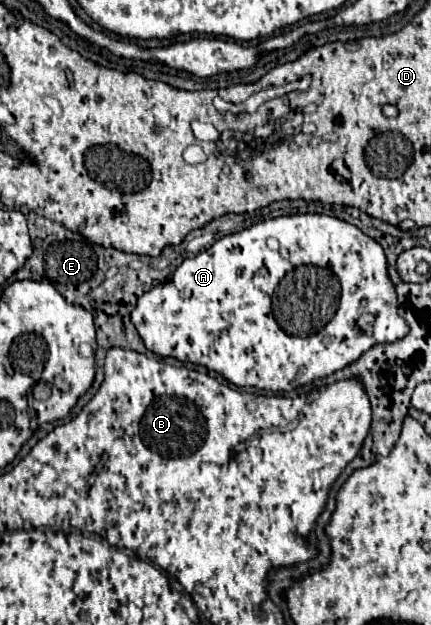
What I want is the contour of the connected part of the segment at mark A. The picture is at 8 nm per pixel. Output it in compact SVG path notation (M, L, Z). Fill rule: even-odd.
M306 213L306 215L286 215L286 217L260 221L252 227L246 227L238 233L232 233L232 235L226 235L226 237L218 239L210 249L198 253L196 257L184 259L184 263L174 271L170 281L156 285L154 289L146 291L138 299L138 305L132 311L132 323L138 329L146 349L150 349L152 353L156 353L160 357L176 357L180 361L190 361L194 365L204 365L204 367L216 371L218 375L226 377L230 383L234 383L238 387L258 387L258 389L272 389L272 391L292 391L294 387L300 387L300 385L312 383L316 379L322 379L322 377L350 365L352 361L356 361L372 345L402 339L410 331L406 321L398 315L396 289L394 289L394 283L390 281L390 275L388 275L388 261L386 261L382 245L376 243L372 237L364 235L358 227L354 227L354 225L342 221L342 219L328 217L328 215L310 215L310 213ZM364 313L376 313L372 335L368 335L358 325L358 319Z

